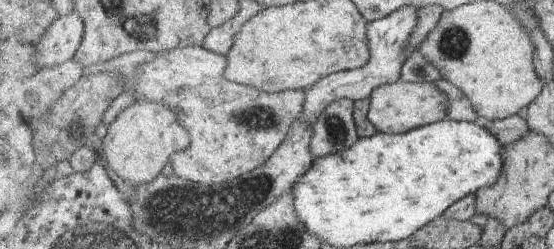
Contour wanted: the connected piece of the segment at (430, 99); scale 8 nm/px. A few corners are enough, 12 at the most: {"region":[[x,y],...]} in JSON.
{"region":[[435,82],[374,89],[369,119],[402,134],[445,121],[451,98]]}

